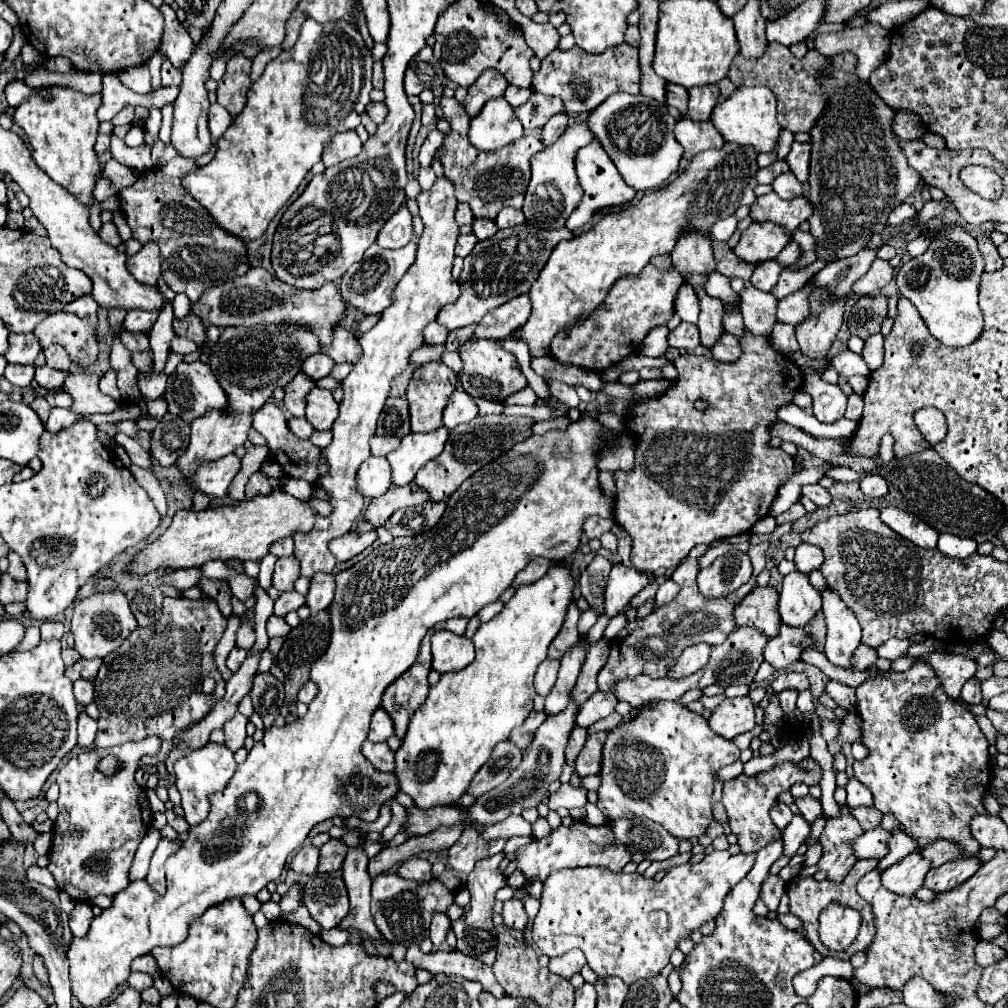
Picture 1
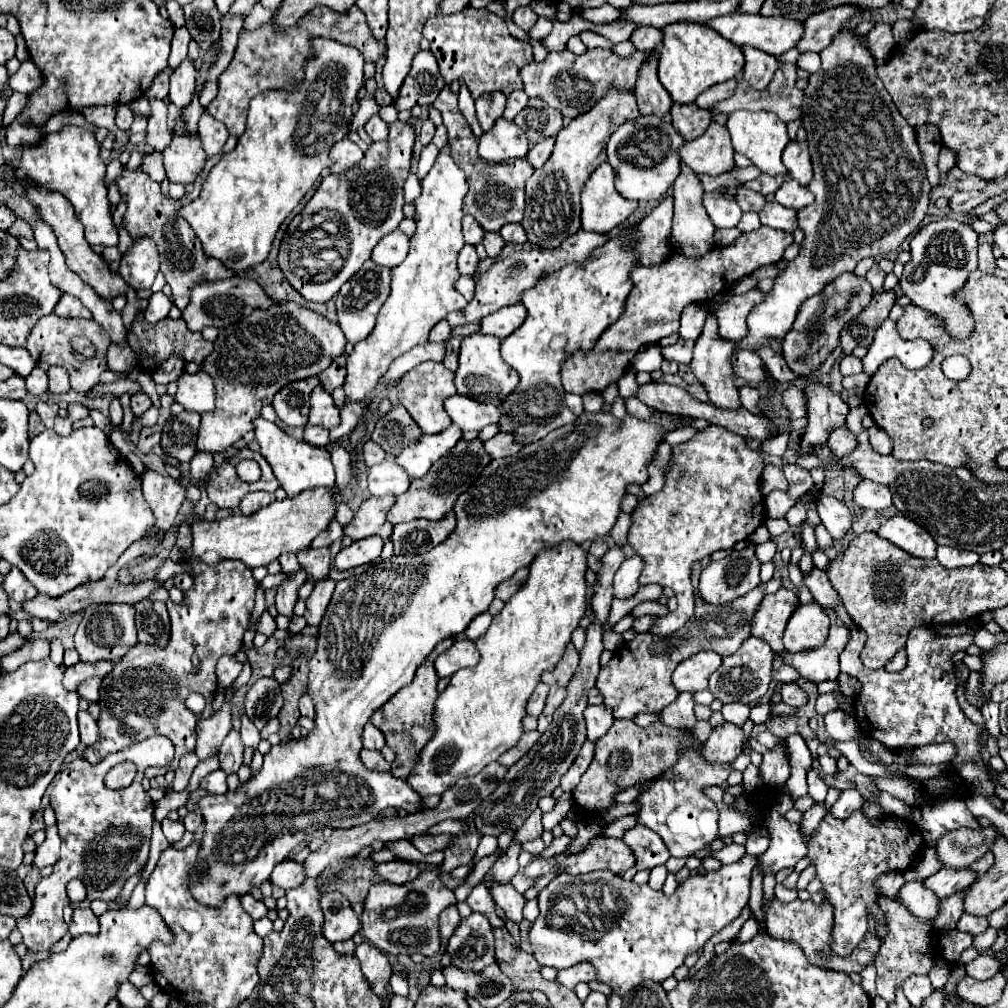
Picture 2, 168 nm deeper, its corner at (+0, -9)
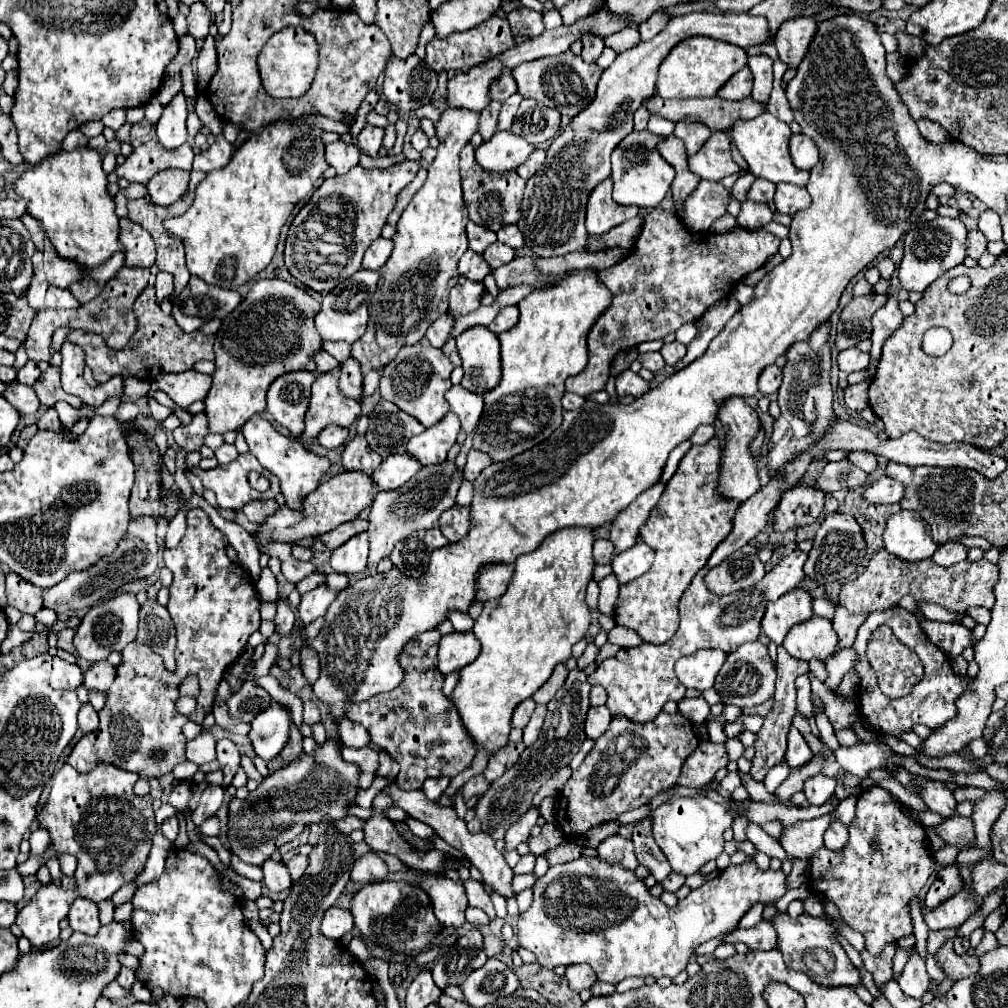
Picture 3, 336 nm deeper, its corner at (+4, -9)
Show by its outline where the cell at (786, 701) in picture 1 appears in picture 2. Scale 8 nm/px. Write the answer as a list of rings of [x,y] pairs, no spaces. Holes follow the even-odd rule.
[[[758,703],[752,707],[752,713],[750,713],[752,721],[754,723],[766,723],[770,717],[772,717],[772,703]]]

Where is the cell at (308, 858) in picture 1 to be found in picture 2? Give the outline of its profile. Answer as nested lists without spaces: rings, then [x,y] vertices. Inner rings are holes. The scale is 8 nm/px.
[[[286,859],[286,861],[278,863],[272,871],[272,877],[270,877],[272,885],[278,885],[282,889],[298,887],[304,879],[306,879],[304,865],[300,861],[294,861],[294,859]]]

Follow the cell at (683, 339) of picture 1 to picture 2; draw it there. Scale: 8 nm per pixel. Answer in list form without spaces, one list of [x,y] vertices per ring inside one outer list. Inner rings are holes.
[[[678,339],[674,345],[662,347],[662,355],[668,361],[676,361],[680,365],[690,365],[692,361],[692,349],[694,349],[694,341],[686,341],[686,339]]]

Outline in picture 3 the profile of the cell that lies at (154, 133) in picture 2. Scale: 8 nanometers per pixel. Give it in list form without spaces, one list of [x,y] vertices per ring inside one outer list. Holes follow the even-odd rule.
[[[178,73],[178,75],[174,75],[174,77],[168,77],[168,79],[162,83],[156,99],[158,99],[162,105],[168,105],[170,99],[172,99],[176,93],[180,93],[180,91],[182,91],[182,75]]]

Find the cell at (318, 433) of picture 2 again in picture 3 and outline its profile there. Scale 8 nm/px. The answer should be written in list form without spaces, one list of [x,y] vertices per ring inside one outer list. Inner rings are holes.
[[[330,425],[326,427],[320,437],[318,437],[318,443],[326,449],[336,449],[340,445],[344,445],[344,441],[348,439],[348,427],[338,427],[338,425]]]

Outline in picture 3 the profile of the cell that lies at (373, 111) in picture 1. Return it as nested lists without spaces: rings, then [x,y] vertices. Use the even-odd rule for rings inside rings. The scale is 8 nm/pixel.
[[[364,125],[364,129],[358,133],[356,141],[358,147],[370,155],[370,157],[378,157],[378,149],[382,147],[382,137],[384,137],[384,129],[372,127],[372,125]]]

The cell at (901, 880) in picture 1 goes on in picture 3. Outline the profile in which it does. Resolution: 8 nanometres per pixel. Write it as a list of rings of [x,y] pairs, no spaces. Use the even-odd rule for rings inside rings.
[[[972,889],[960,891],[950,897],[944,905],[924,911],[924,921],[930,929],[958,929],[976,911],[976,901],[972,899]]]

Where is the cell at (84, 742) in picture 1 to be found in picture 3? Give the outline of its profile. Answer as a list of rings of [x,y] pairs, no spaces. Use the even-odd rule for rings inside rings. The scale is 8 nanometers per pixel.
[[[84,703],[80,707],[78,713],[78,727],[82,729],[82,733],[92,733],[98,729],[98,713],[94,711],[94,707],[90,703]]]

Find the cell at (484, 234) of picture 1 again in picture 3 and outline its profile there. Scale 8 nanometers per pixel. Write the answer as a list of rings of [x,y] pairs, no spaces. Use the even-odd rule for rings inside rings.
[[[492,243],[484,251],[484,259],[492,269],[498,269],[498,267],[510,263],[514,257],[516,257],[516,251],[512,247],[508,247],[508,245],[502,245],[502,243]]]

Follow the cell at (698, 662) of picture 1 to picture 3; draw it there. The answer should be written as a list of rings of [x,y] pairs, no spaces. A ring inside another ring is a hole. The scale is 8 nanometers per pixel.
[[[702,649],[688,657],[680,657],[674,665],[676,677],[682,685],[694,689],[710,689],[714,687],[714,679],[720,667],[726,661],[726,653],[720,649]]]

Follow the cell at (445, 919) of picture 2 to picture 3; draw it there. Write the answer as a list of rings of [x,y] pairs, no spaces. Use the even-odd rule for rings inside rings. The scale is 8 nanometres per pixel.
[[[430,875],[426,879],[414,881],[414,885],[428,893],[434,907],[434,915],[444,927],[458,929],[466,923],[464,911],[468,907],[468,897],[460,879],[452,881],[442,875]]]

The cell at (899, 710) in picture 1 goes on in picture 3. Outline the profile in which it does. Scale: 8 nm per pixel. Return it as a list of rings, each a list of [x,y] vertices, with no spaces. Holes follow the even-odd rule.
[[[894,607],[888,611],[876,611],[870,613],[868,619],[864,621],[864,625],[858,629],[858,637],[854,641],[854,649],[858,653],[858,663],[856,663],[856,671],[860,673],[860,713],[866,717],[866,721],[878,731],[878,733],[888,733],[888,735],[900,735],[902,731],[912,729],[916,723],[924,723],[924,725],[942,725],[946,721],[950,721],[956,715],[956,699],[968,689],[968,685],[972,683],[970,677],[962,677],[956,675],[950,667],[950,659],[934,645],[930,643],[930,639],[926,637],[926,633],[920,627],[920,621],[908,613],[902,607]],[[880,625],[888,625],[892,629],[892,633],[912,651],[918,653],[920,661],[924,663],[924,677],[922,681],[912,689],[910,695],[892,701],[890,697],[886,697],[880,687],[878,687],[878,679],[876,673],[872,671],[872,667],[868,665],[868,657],[866,657],[866,643],[874,631],[874,627]]]

